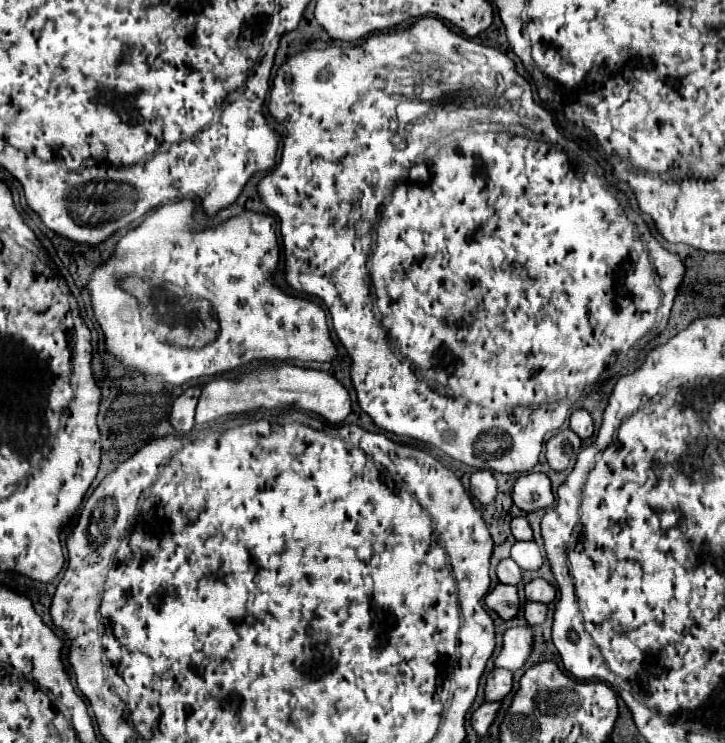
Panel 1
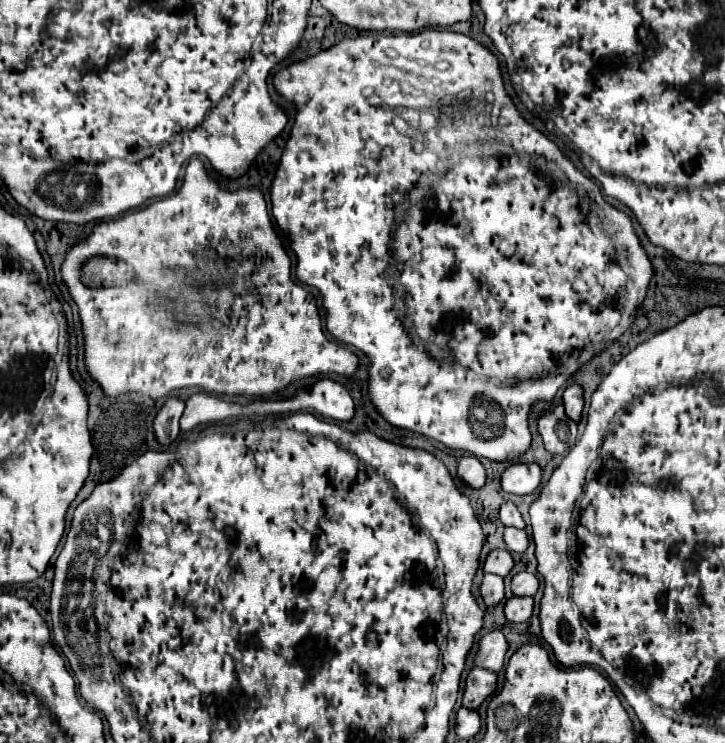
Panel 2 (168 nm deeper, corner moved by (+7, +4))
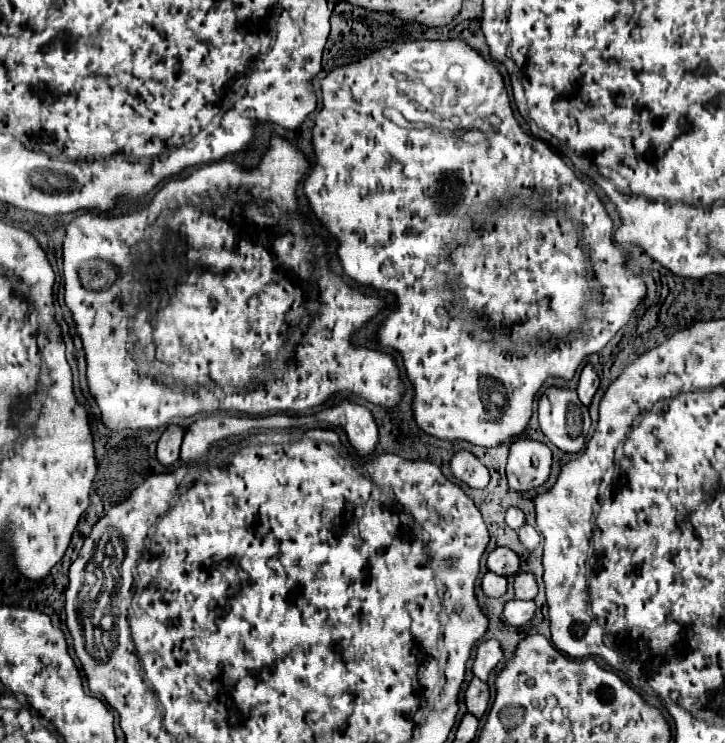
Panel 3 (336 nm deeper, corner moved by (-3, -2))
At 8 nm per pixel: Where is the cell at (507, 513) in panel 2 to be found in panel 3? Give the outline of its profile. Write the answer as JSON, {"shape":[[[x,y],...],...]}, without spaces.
{"shape":[[[508,508],[506,512],[506,524],[512,528],[512,530],[518,530],[526,524],[526,516],[520,508]]]}

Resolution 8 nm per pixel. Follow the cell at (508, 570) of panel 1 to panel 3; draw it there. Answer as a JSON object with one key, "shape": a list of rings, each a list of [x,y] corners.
{"shape":[[[496,548],[488,554],[486,566],[490,572],[500,576],[516,576],[520,572],[520,558],[510,548]]]}

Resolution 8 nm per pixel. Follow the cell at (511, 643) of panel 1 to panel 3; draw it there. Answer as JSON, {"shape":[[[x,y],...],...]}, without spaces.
{"shape":[[[486,640],[486,642],[480,642],[478,650],[476,650],[476,660],[474,660],[474,676],[478,676],[482,682],[488,680],[490,672],[498,666],[498,662],[504,658],[504,652],[502,652],[502,646],[498,640]]]}

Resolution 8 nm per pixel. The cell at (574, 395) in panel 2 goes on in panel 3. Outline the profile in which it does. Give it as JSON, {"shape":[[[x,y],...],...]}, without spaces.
{"shape":[[[588,364],[588,366],[582,370],[580,382],[578,382],[578,388],[576,388],[580,402],[582,402],[584,406],[588,406],[596,390],[598,390],[598,374],[596,374],[594,368]]]}

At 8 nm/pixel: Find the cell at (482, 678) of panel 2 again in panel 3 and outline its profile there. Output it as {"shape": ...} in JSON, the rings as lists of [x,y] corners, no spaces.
{"shape":[[[472,678],[472,682],[466,688],[466,706],[468,706],[468,712],[474,714],[476,718],[482,718],[482,714],[488,710],[488,702],[490,702],[488,684],[478,680],[478,678]]]}

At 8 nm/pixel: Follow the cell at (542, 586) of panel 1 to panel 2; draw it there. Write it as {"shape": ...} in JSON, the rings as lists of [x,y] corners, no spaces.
{"shape":[[[518,572],[512,578],[512,592],[516,596],[534,596],[538,590],[538,578],[530,572]]]}

